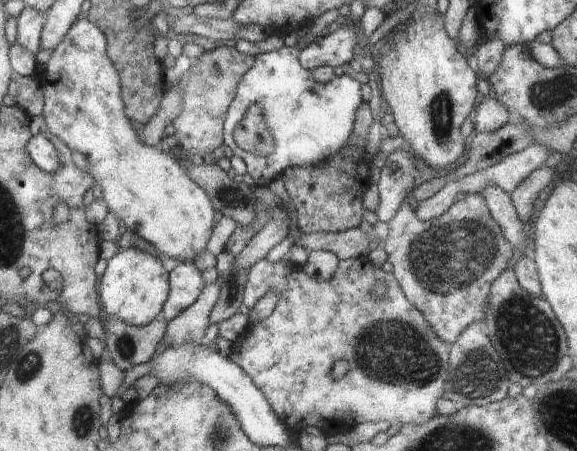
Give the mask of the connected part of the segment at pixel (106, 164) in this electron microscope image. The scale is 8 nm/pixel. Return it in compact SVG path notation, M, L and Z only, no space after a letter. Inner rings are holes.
M88 19L73 22L61 43L53 50L45 70L37 75L37 81L45 92L44 129L67 144L79 170L93 174L94 181L99 182L103 189L107 207L115 213L117 220L121 220L129 232L135 232L151 243L162 255L167 254L183 263L199 258L213 234L213 204L205 190L187 176L171 154L165 154L137 138L137 132L129 124L124 111L120 76L109 58L107 36L101 28Z

